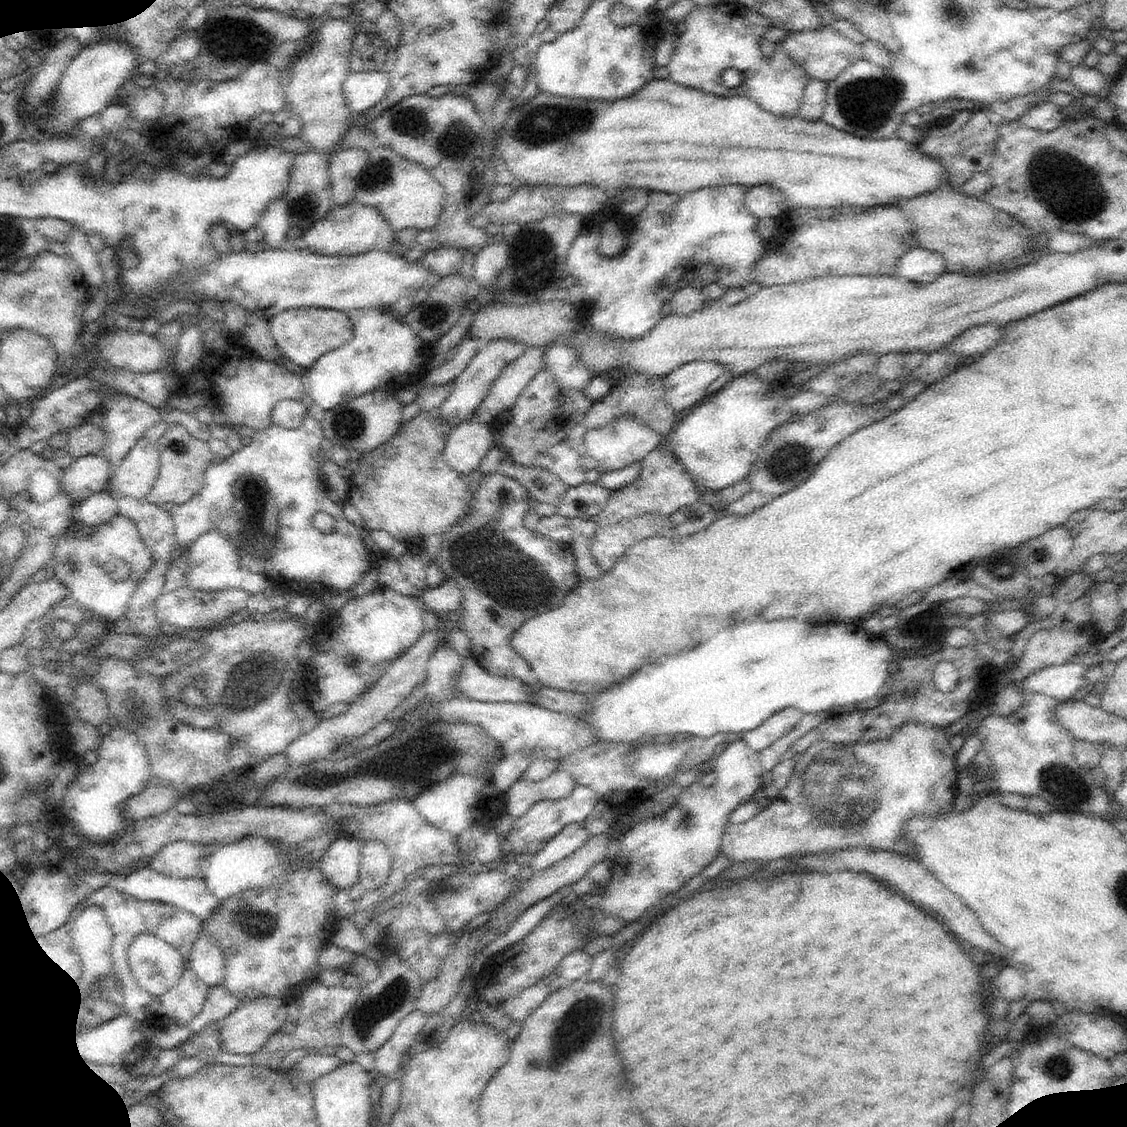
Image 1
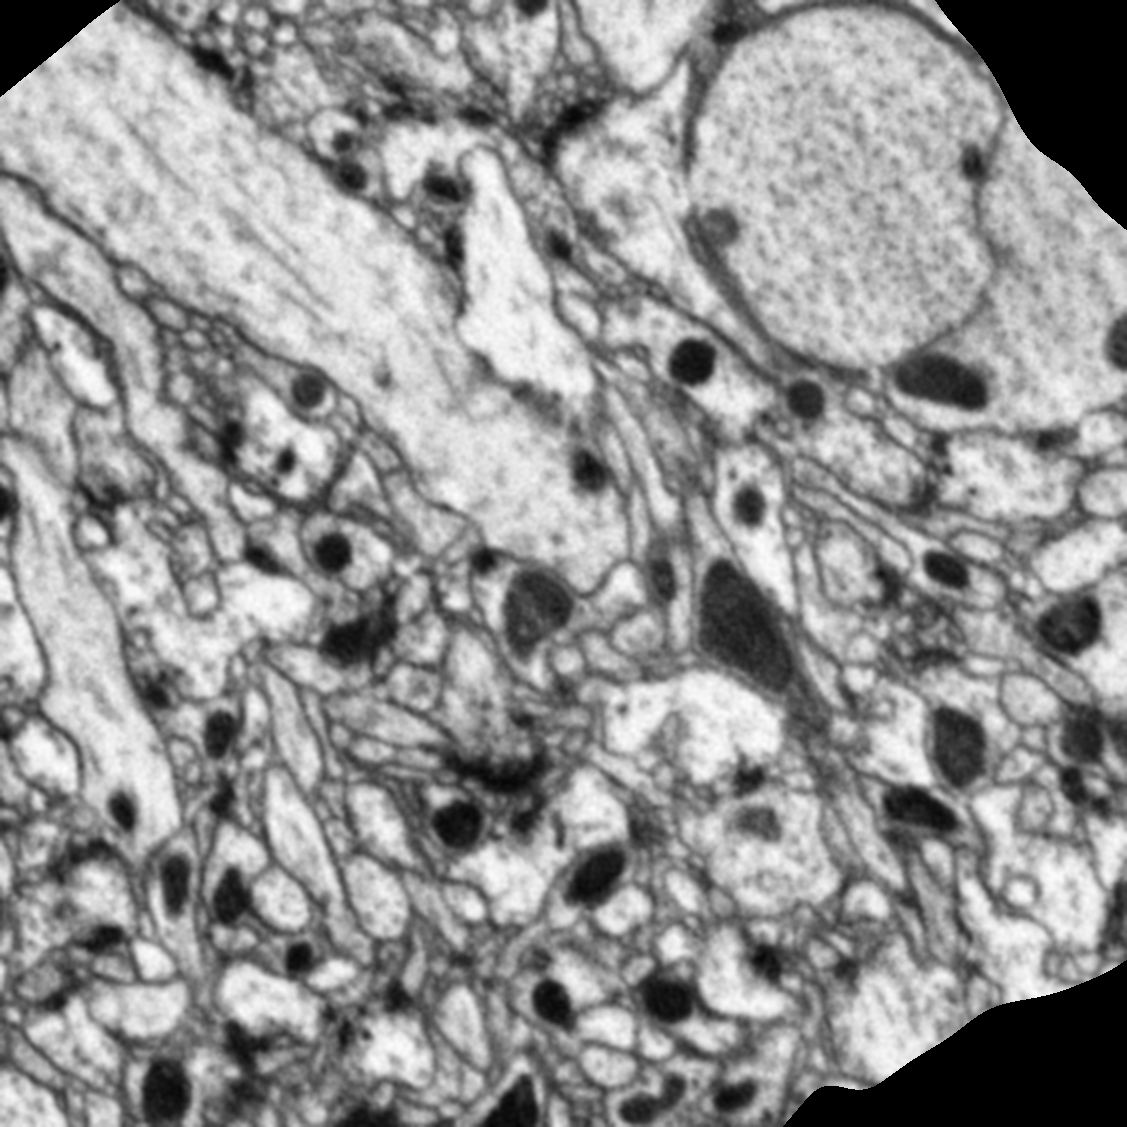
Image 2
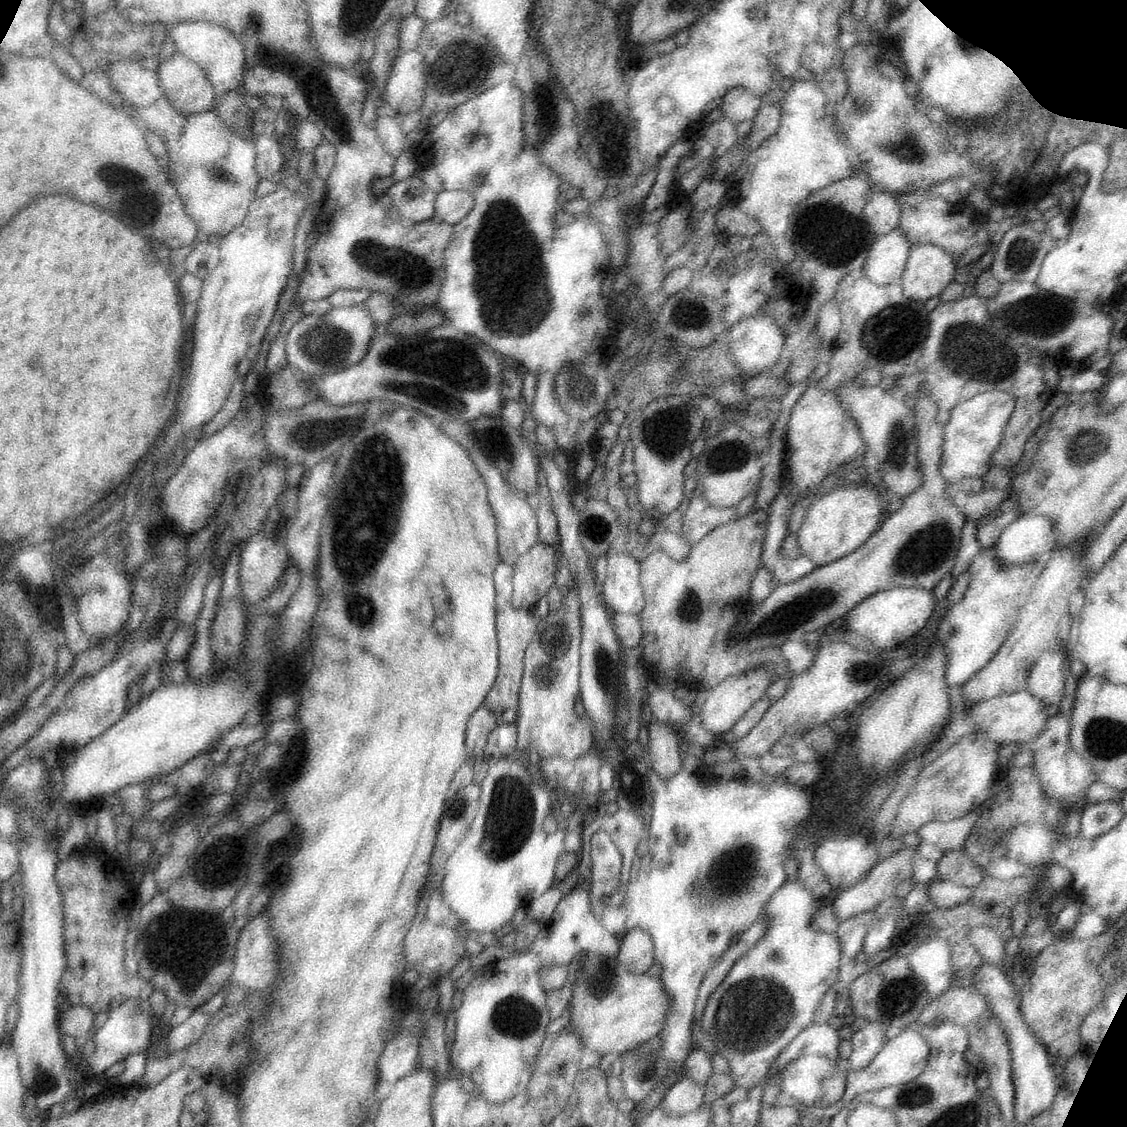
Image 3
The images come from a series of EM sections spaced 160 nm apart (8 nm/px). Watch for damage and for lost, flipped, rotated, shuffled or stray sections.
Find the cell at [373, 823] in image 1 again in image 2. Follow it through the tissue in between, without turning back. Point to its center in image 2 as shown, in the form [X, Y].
[829, 627]

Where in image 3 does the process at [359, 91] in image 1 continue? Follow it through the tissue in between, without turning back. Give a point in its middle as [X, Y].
[1045, 684]

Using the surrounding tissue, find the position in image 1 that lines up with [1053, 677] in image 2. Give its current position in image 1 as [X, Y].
[264, 1048]

